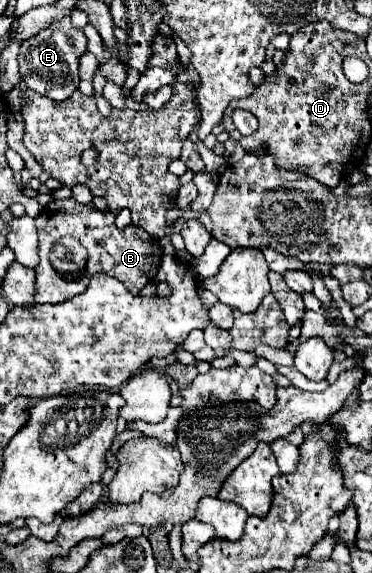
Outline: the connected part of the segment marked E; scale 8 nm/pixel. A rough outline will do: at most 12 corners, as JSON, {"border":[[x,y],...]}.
{"border":[[70,16],[22,42],[20,74],[50,100],[78,88],[82,28]]}

